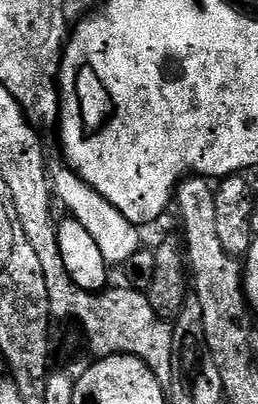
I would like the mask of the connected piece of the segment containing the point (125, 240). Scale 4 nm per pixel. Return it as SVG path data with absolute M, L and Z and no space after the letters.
M58 161L58 163L50 162L47 170L51 191L56 202L60 206L62 203L69 210L66 212L72 218L77 219L79 225L83 225L83 229L87 229L87 233L91 233L91 238L99 248L105 264L110 268L120 268L131 257L135 257L137 251L142 250L142 228L138 224L127 221L127 217L123 217L123 213L119 213L119 209L115 209L115 205L111 205L111 201L107 201L99 192L93 191L91 185L84 183L72 167Z

